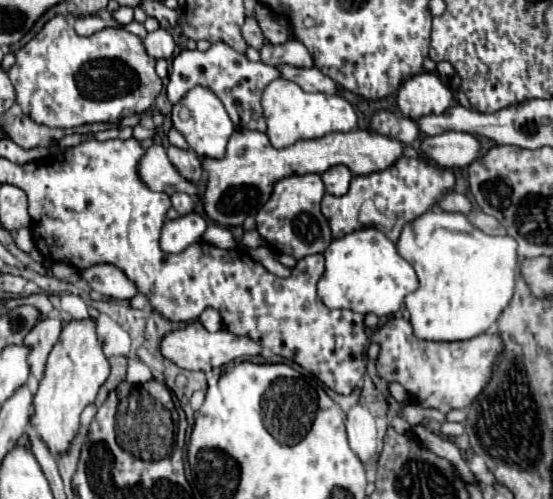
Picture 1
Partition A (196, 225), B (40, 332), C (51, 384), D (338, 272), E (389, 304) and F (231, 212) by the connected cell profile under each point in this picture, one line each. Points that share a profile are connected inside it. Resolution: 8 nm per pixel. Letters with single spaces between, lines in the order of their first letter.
A
B
C
D E
F

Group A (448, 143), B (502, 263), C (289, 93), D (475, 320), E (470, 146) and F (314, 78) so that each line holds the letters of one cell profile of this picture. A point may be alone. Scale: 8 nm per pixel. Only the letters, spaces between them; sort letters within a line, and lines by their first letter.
A E
B D
C
F

